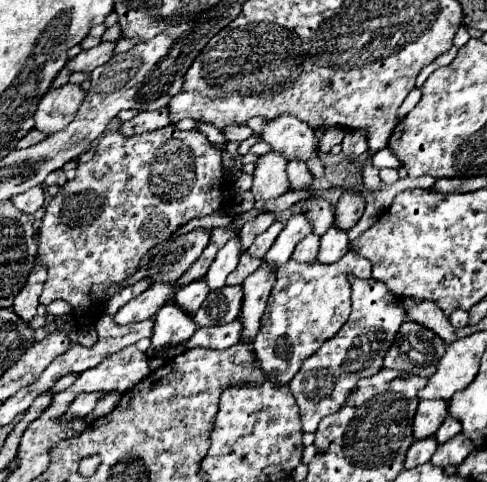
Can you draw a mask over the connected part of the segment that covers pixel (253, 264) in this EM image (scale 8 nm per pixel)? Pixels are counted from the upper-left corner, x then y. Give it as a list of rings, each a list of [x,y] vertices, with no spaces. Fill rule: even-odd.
[[[244,252],[242,254],[242,258],[240,258],[240,264],[236,266],[236,270],[228,276],[228,280],[226,280],[226,284],[228,286],[236,286],[236,284],[242,284],[254,270],[258,270],[260,268],[260,264],[262,264],[262,260],[260,258],[252,258],[248,252]]]

